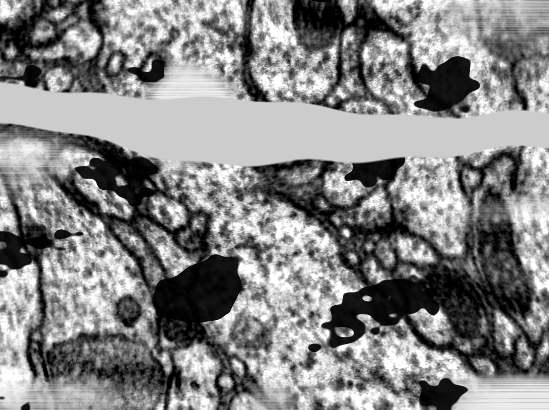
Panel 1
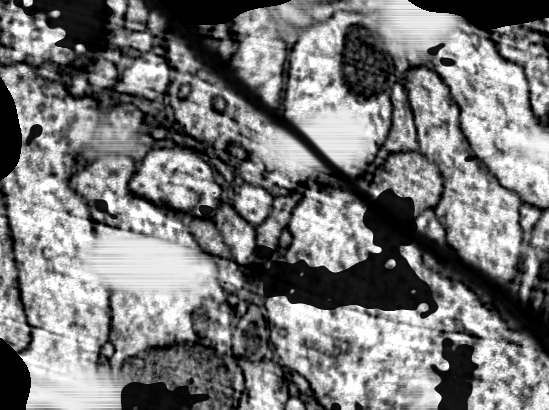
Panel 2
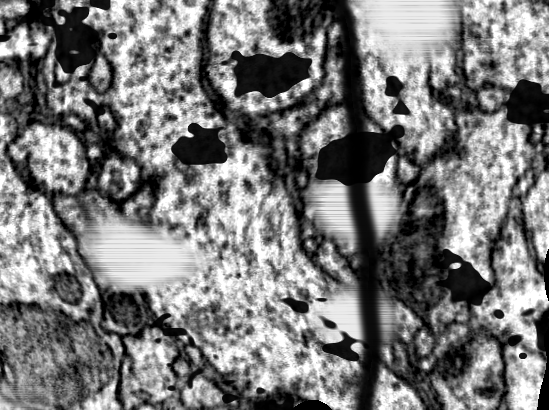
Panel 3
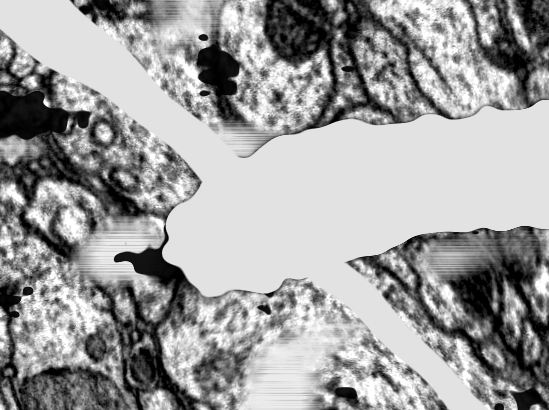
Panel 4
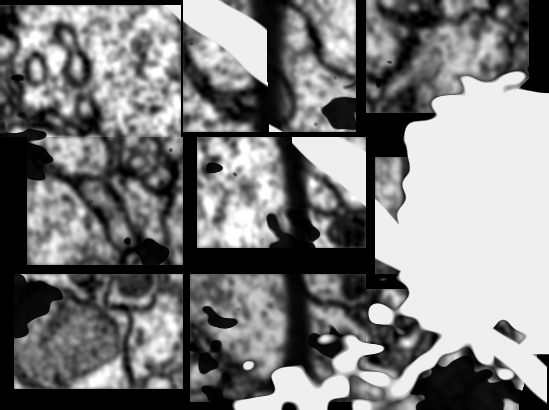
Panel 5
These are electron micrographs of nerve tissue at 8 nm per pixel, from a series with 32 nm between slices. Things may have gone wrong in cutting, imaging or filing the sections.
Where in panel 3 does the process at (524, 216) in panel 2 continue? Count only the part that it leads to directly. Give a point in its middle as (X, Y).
(408, 171)

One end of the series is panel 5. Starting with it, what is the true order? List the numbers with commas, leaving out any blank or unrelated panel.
5, 3, 1, 4, 2

